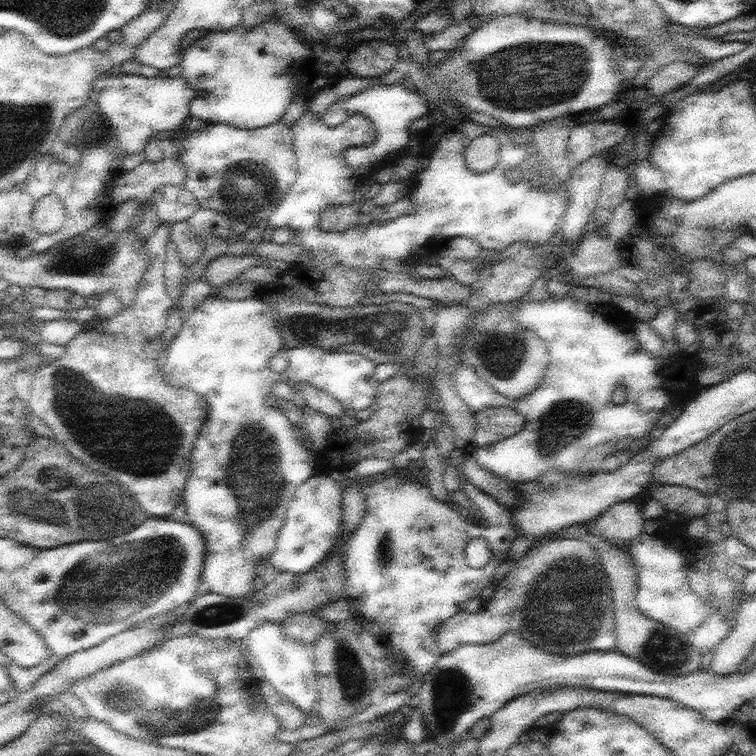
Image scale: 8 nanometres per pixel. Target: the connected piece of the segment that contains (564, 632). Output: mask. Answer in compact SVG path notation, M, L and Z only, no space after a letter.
M585 538L552 540L532 547L526 556L515 562L504 578L496 582L494 596L484 601L478 612L471 614L462 610L440 626L437 631L437 645L442 656L446 656L460 646L496 642L508 631L519 632L521 637L528 639L533 646L557 655L574 656L583 652L616 649L613 591L598 550L592 548Z

